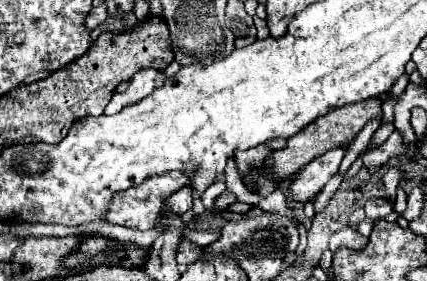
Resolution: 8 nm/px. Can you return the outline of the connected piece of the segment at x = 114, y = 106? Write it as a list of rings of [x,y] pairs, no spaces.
[[[145,68],[145,70],[139,70],[131,82],[129,82],[129,90],[127,92],[115,92],[115,96],[111,98],[111,102],[107,104],[105,108],[105,114],[117,114],[121,112],[125,106],[131,106],[131,104],[137,104],[139,100],[143,100],[145,96],[153,94],[155,88],[159,88],[161,84],[165,82],[165,76],[163,72],[155,72],[153,68]]]

